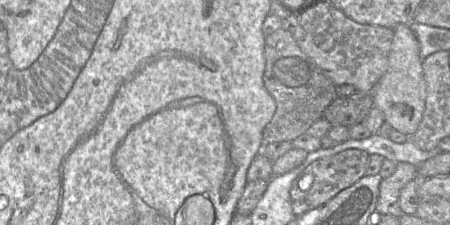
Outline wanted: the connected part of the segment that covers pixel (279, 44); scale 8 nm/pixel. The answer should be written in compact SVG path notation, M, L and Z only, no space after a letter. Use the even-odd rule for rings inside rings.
M277 29L265 36L264 86L276 103L271 121L263 130L263 146L272 142L292 142L323 117L325 109L337 97L336 85L298 46L292 33Z

